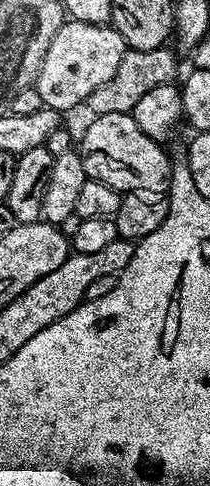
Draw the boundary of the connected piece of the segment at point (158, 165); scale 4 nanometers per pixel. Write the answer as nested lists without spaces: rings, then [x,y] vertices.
[[[105,113],[96,115],[90,120],[92,123],[83,131],[83,140],[78,140],[77,150],[81,161],[85,165],[87,178],[96,179],[121,193],[132,191],[133,189],[157,189],[166,192],[171,178],[172,160],[167,160],[164,148],[153,137],[145,137],[141,133],[141,128],[137,126],[137,121],[133,121],[130,113]]]

